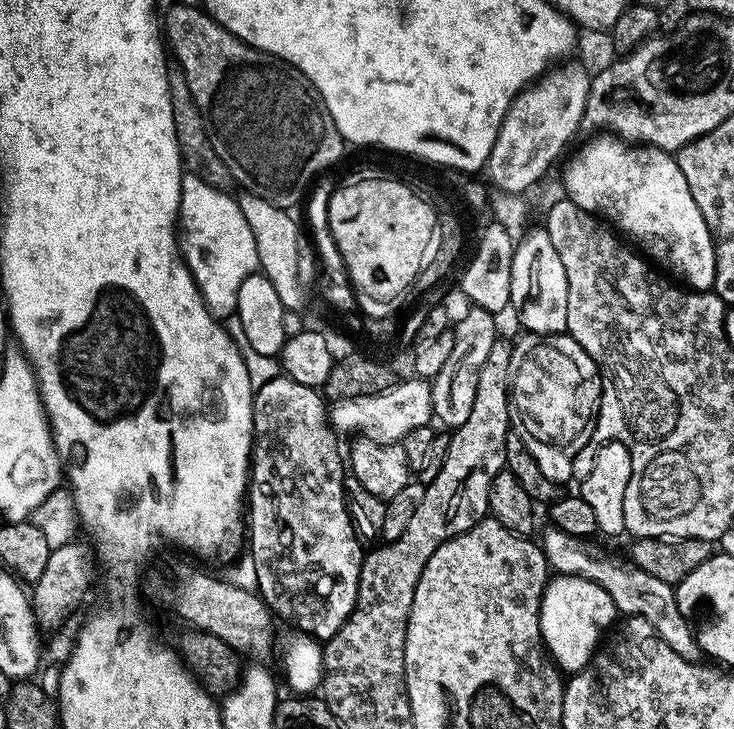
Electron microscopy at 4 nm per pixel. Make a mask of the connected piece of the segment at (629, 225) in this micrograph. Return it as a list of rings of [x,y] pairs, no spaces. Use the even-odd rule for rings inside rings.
[[[598,134],[588,138],[565,166],[564,188],[568,191],[565,192],[567,199],[573,200],[582,210],[603,218],[625,237],[632,236],[631,243],[649,261],[655,262],[665,273],[673,272],[668,273],[673,277],[681,276],[676,278],[689,289],[708,290],[715,285],[716,248],[712,244],[706,218],[702,218],[702,210],[698,210],[698,202],[694,202],[694,194],[690,194],[690,186],[686,186],[686,178],[676,164],[675,155],[660,148],[633,144],[611,134]]]

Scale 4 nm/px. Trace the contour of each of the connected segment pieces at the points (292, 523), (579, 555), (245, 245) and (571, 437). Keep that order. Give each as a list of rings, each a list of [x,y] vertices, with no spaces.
[[[279,374],[272,381],[266,382],[261,388],[255,389],[252,397],[252,467],[250,469],[250,483],[246,493],[246,536],[250,541],[250,555],[254,560],[257,570],[257,589],[269,608],[281,621],[292,624],[295,631],[305,632],[308,636],[321,642],[327,642],[342,630],[342,626],[350,618],[350,614],[356,605],[358,598],[358,586],[360,585],[360,571],[366,555],[362,547],[362,541],[356,535],[356,527],[352,519],[348,517],[348,501],[344,499],[344,478],[346,464],[340,461],[340,448],[336,445],[337,433],[330,427],[330,412],[326,407],[326,400],[317,389],[310,386],[302,386],[302,382],[294,382],[288,376]]]
[[[548,526],[542,539],[544,556],[548,559],[548,567],[553,573],[561,576],[581,576],[590,582],[598,582],[610,598],[614,598],[614,606],[617,613],[625,617],[641,616],[654,630],[664,639],[666,646],[674,650],[687,660],[699,661],[702,653],[697,633],[692,632],[689,617],[683,616],[678,610],[675,587],[662,578],[654,578],[654,574],[646,574],[643,570],[633,566],[631,563],[619,564],[616,560],[611,560],[608,556],[599,556],[592,548],[587,548],[585,541],[578,536],[566,534],[561,528]]]
[[[185,171],[180,191],[180,218],[178,221],[178,247],[184,263],[192,272],[204,303],[209,306],[221,304],[225,317],[236,314],[238,306],[238,290],[246,278],[259,269],[258,246],[254,246],[254,234],[250,230],[250,222],[246,222],[246,214],[242,214],[239,199],[235,195],[219,188],[211,188],[195,174]]]
[[[570,335],[521,337],[512,344],[510,358],[510,428],[530,450],[542,474],[564,486],[573,479],[574,458],[592,440],[599,417],[602,387],[596,377],[598,364]]]

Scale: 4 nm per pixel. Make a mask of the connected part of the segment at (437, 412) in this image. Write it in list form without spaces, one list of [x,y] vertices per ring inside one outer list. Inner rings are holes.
[[[475,306],[469,307],[467,310],[469,312],[457,324],[455,321],[454,350],[450,350],[450,358],[446,358],[446,366],[442,366],[442,370],[438,370],[438,374],[431,377],[430,380],[432,386],[432,415],[437,421],[441,420],[448,427],[448,430],[460,428],[462,422],[466,422],[466,418],[470,418],[470,410],[474,407],[474,394],[478,394],[478,373],[482,371],[482,365],[490,354],[490,346],[494,346],[494,342],[498,339],[498,332],[496,332],[497,317],[493,313]]]

